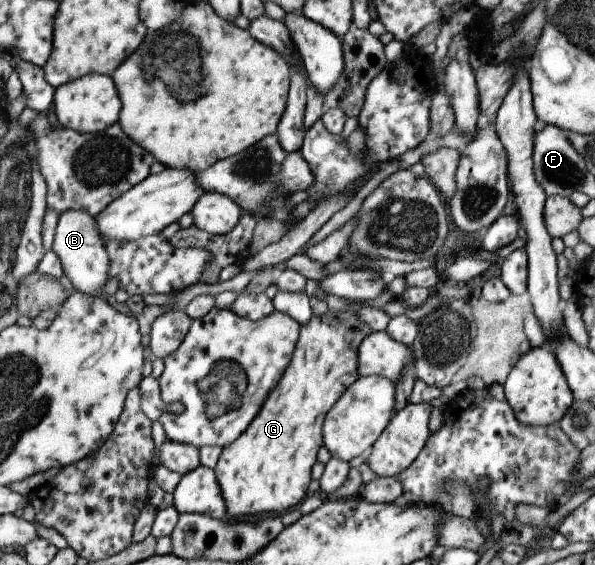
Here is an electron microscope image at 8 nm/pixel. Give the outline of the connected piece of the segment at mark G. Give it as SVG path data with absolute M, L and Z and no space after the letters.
M348 309L315 315L300 325L298 337L286 369L276 385L268 392L259 412L247 428L233 442L222 447L213 468L226 506L226 520L239 520L248 514L279 514L298 506L306 497L310 480L310 468L315 464L316 454L322 445L322 422L331 405L358 377L357 349L361 341L372 332L370 326Z

